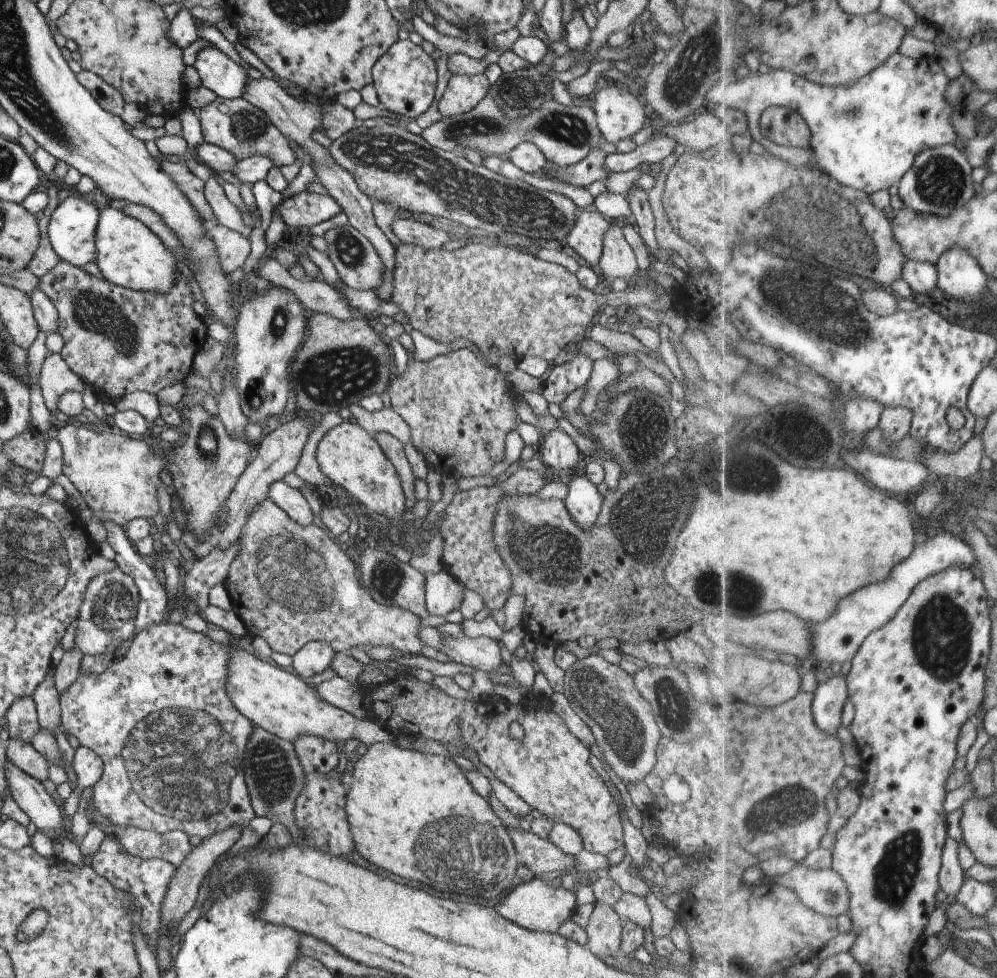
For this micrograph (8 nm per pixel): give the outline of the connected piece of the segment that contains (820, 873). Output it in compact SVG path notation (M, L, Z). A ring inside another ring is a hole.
M797 864L783 877L777 877L773 881L791 888L805 906L821 914L830 917L845 912L850 914L851 889L833 866L814 869Z

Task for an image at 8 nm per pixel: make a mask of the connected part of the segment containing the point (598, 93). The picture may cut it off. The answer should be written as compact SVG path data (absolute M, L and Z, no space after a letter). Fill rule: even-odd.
M608 81L594 91L592 108L603 139L614 145L622 139L631 140L647 122L639 94L621 90Z

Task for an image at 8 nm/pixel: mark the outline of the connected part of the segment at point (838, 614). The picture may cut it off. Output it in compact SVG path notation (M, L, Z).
M940 530L923 536L917 543L913 554L905 562L901 562L899 566L895 565L895 568L891 570L891 578L887 578L887 582L877 582L877 584L865 586L865 588L857 589L857 592L850 594L847 598L843 598L839 602L835 614L831 618L827 618L827 622L819 622L819 624L807 622L809 630L811 630L811 638L813 638L811 665L818 660L830 663L835 661L843 663L847 660L852 662L867 637L895 618L918 584L950 567L973 565L978 567L975 552L967 542L964 542L961 535Z

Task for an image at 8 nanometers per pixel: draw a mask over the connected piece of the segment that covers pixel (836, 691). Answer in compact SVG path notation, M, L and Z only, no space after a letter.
M832 675L817 684L812 694L815 722L823 732L836 736L841 726L843 706L849 700L848 677Z

